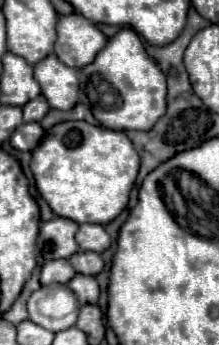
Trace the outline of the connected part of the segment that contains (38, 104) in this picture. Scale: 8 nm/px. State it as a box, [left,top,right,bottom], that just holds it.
[23,96,49,122]

